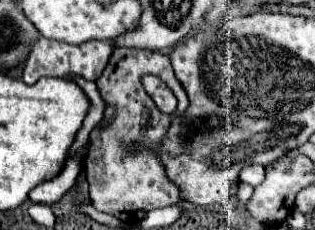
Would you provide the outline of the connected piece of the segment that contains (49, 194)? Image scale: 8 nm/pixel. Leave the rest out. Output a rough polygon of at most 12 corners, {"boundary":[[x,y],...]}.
{"boundary":[[82,153],[66,163],[62,173],[36,185],[30,193],[32,203],[50,205],[72,185],[80,169]]}

